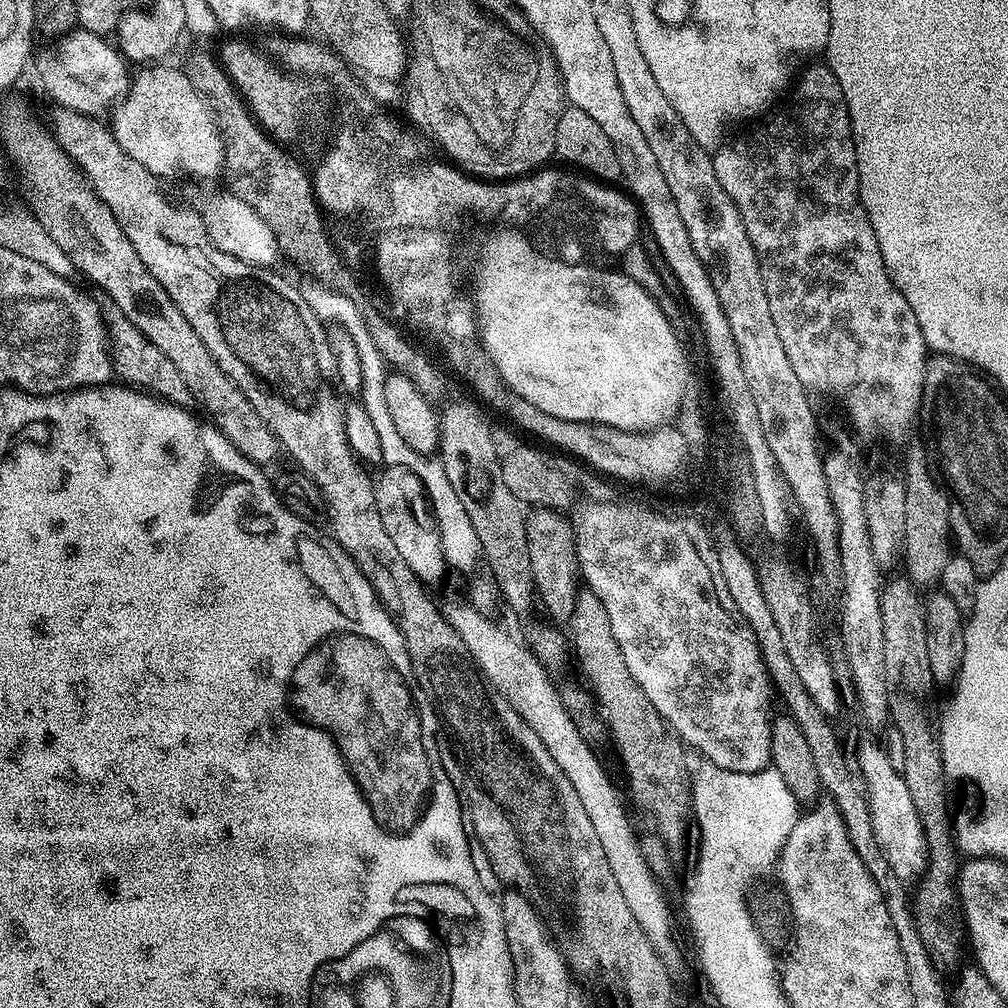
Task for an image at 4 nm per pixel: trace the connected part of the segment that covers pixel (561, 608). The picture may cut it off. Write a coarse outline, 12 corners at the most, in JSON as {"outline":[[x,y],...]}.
{"outline":[[551,508],[525,530],[535,593],[553,625],[572,621],[575,527]]}

